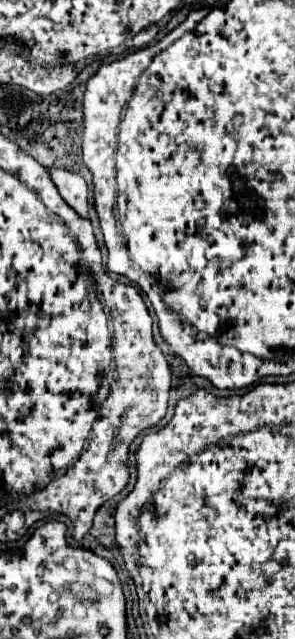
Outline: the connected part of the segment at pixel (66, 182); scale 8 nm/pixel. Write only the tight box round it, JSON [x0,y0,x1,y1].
[49,166,87,218]

